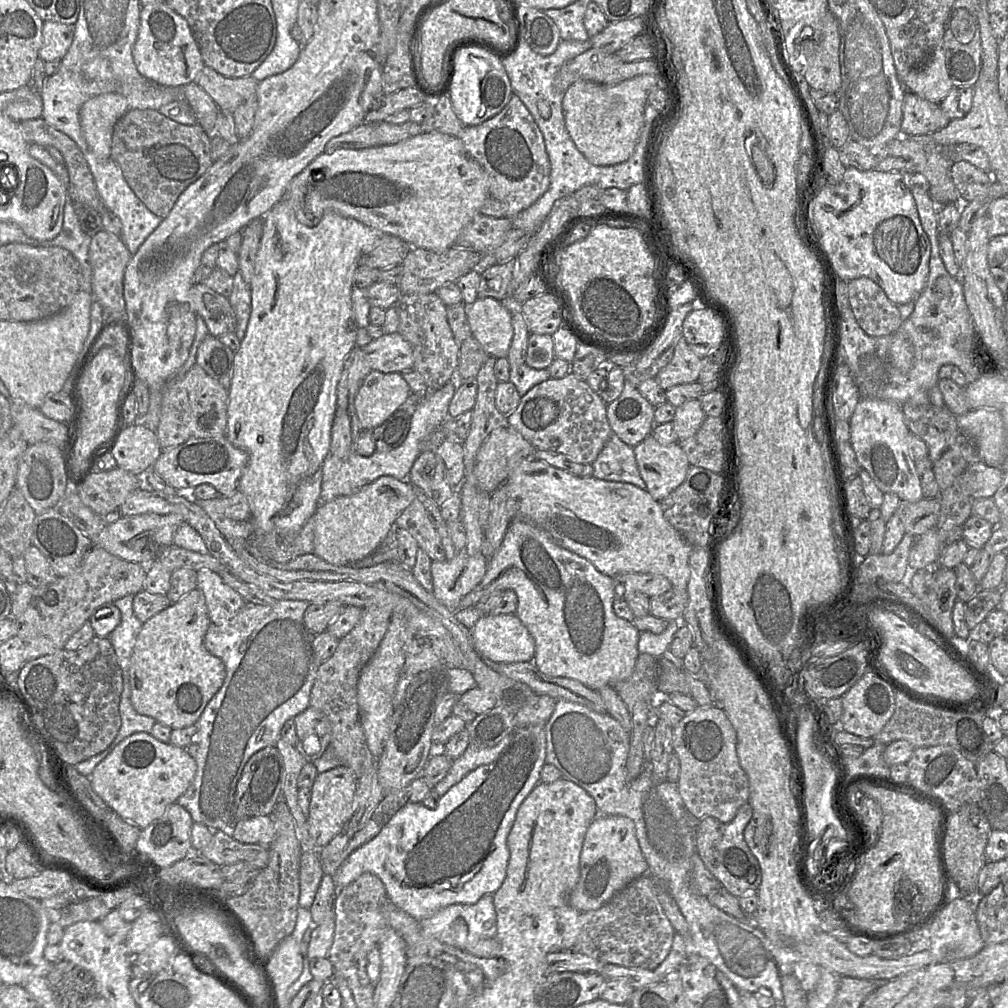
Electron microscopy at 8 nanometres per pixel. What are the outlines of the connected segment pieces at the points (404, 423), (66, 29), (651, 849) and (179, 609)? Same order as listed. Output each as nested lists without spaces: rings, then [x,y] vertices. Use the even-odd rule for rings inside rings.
[[[405,402],[380,426],[371,431],[376,451],[391,451],[402,444],[410,430],[411,419],[416,405]]]
[[[47,21],[43,23],[42,46],[39,57],[43,61],[60,61],[66,55],[74,38],[72,25]]]
[[[559,701],[545,725],[546,764],[560,770],[562,779],[571,781],[583,788],[595,800],[599,815],[624,816],[631,819],[636,828],[636,837],[642,854],[649,865],[649,875],[659,883],[664,883],[674,898],[689,929],[689,938],[683,938],[675,931],[671,950],[665,960],[653,971],[660,977],[667,976],[687,958],[697,954],[717,967],[739,991],[751,994],[761,992],[772,996],[778,1004],[784,1000],[779,970],[771,952],[771,942],[759,928],[754,928],[725,913],[712,905],[708,899],[694,892],[691,885],[691,858],[696,853],[696,827],[700,820],[694,818],[684,805],[677,783],[667,780],[655,782],[650,761],[645,761],[639,776],[628,781],[626,761],[630,748],[630,734],[608,713],[600,714],[582,705],[568,701]]]
[[[193,589],[179,601],[160,611],[143,623],[128,664],[131,703],[139,714],[150,716],[173,729],[196,723],[210,699],[217,693],[226,677],[225,665],[204,646],[204,637],[211,624],[203,592]]]

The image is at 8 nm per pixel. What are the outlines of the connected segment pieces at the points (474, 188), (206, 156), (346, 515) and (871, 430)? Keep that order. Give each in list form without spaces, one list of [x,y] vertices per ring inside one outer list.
[[[422,133],[392,145],[323,153],[297,174],[281,201],[295,212],[299,222],[315,226],[328,212],[353,218],[385,234],[399,237],[413,248],[442,252],[452,246],[461,230],[477,215],[489,195],[489,176],[454,135]]]
[[[152,109],[129,110],[114,125],[110,158],[121,169],[128,186],[140,201],[148,210],[163,219],[168,216],[186,188],[211,167],[211,137],[199,124],[183,125]]]
[[[380,477],[350,496],[321,502],[313,522],[314,551],[320,559],[338,566],[352,565],[374,552],[394,526],[395,520],[416,499],[416,488],[409,480]]]
[[[862,398],[849,419],[849,442],[858,464],[883,493],[894,493],[902,501],[917,502],[923,499],[920,478],[910,454],[907,436],[910,433],[902,405],[883,399]]]

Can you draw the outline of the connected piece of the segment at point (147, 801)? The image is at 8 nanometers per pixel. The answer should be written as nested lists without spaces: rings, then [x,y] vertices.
[[[137,732],[117,744],[86,777],[95,793],[116,814],[143,830],[187,790],[195,773],[196,763],[185,748],[161,742],[150,733]]]

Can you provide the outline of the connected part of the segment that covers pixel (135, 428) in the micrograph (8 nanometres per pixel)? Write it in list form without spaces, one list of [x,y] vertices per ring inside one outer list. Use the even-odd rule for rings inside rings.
[[[138,423],[121,428],[109,449],[117,466],[136,476],[150,470],[162,451],[155,430]]]

